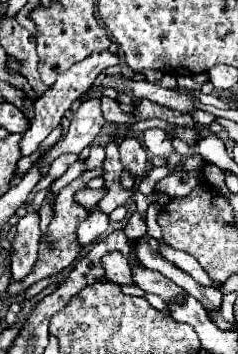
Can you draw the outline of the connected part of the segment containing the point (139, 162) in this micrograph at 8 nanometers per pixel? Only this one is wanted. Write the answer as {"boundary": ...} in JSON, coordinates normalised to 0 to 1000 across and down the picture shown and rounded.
{"boundary":[[[525,387],[500,410],[500,432],[508,432],[508,460],[525,483],[542,483],[567,506],[609,500],[626,449],[618,449],[609,415],[567,387]]]}

